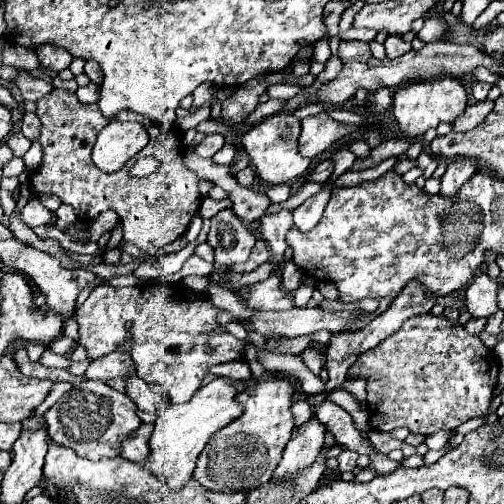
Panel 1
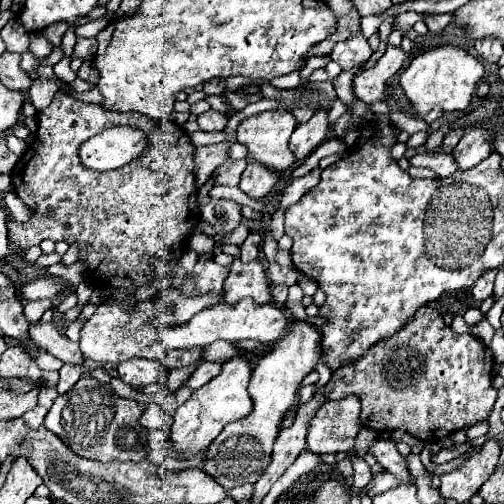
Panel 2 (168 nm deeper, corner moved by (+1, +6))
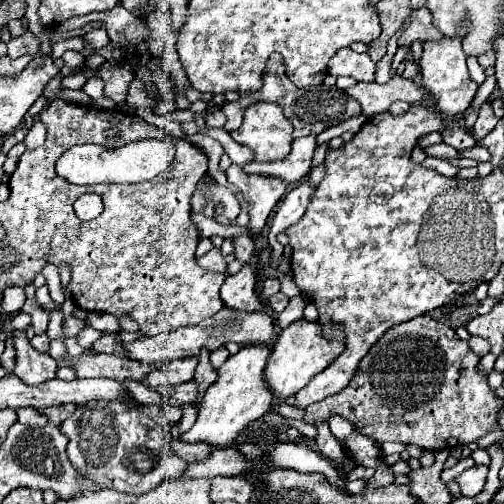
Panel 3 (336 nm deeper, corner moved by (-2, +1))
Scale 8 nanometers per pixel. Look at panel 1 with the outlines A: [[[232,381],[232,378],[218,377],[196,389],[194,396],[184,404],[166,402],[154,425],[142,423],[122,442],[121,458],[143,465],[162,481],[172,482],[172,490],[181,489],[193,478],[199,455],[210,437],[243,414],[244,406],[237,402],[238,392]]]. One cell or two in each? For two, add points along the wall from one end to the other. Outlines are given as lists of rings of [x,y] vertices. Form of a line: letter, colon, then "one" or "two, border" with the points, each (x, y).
A: two, border (153, 425), (148, 441), (150, 451), (143, 464)

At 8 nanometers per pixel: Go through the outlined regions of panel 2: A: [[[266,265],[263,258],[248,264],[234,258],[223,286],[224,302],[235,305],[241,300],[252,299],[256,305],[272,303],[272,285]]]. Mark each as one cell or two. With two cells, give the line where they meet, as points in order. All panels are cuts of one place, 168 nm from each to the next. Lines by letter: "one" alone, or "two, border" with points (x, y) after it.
A: one

